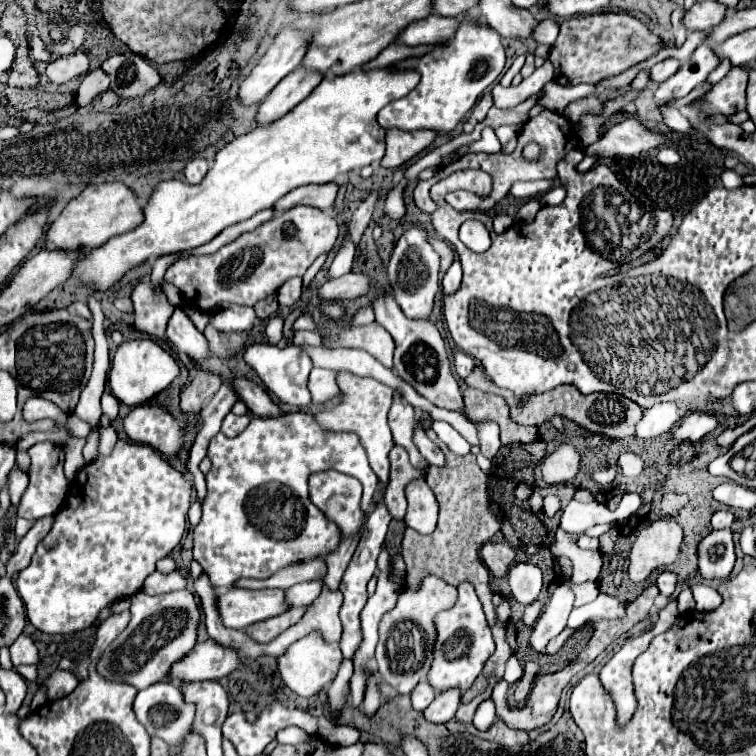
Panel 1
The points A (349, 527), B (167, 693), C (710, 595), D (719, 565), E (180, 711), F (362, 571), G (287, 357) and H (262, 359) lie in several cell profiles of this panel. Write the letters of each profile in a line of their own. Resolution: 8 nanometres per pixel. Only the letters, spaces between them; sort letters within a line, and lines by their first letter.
A
B E
C
D
F
G H

